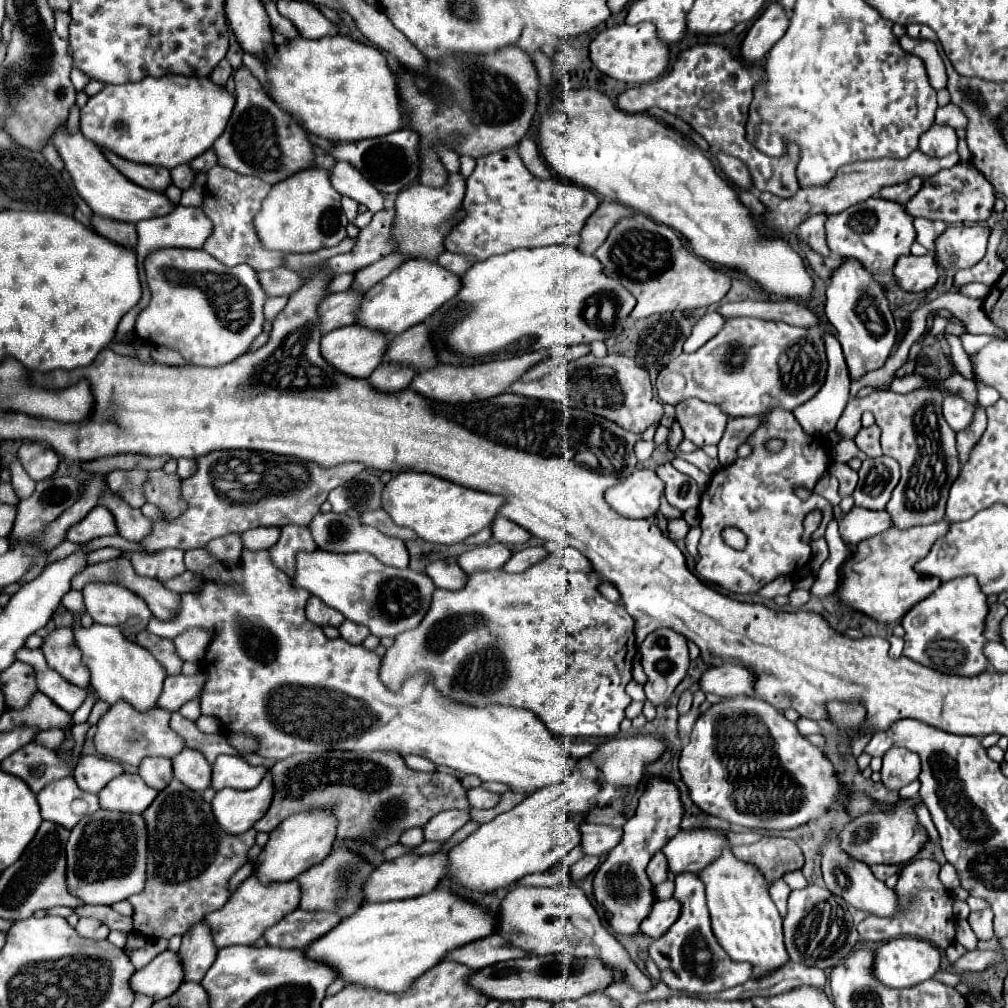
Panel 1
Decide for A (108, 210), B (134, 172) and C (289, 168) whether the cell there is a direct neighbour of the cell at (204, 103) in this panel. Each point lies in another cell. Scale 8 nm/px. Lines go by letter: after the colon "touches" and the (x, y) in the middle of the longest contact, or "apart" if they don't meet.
A: touches (91, 140)
B: touches (135, 162)
C: touches (227, 122)

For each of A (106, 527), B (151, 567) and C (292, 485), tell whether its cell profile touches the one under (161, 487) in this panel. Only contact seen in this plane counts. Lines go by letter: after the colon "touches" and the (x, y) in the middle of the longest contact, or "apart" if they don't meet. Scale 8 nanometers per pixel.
A: apart
B: apart
C: touches (179, 514)

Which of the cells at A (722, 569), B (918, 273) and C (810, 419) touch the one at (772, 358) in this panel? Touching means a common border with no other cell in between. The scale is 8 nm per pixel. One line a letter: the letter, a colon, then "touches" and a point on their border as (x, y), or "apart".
A: touches (779, 409)
B: apart
C: touches (825, 374)

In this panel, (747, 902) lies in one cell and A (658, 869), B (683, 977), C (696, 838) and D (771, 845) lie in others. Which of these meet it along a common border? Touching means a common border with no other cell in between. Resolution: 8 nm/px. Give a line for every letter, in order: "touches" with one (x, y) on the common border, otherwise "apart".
A: apart
B: touches (714, 933)
C: touches (715, 860)
D: touches (749, 865)

